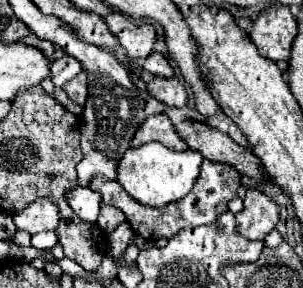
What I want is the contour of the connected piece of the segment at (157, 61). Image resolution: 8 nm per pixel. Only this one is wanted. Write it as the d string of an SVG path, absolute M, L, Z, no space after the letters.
M153 52L153 54L147 56L147 60L143 62L143 68L147 68L147 72L157 74L157 76L165 76L165 78L173 76L173 68L167 62L167 58L163 54L157 54L157 52Z

